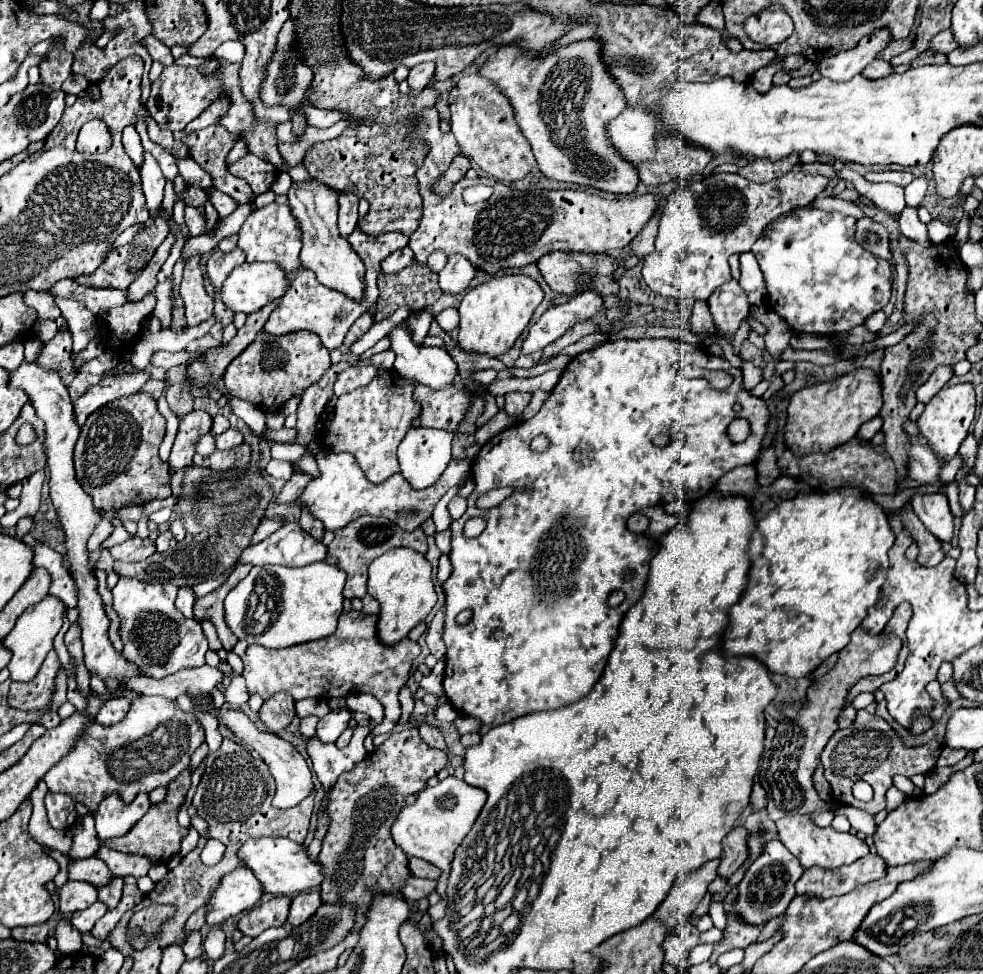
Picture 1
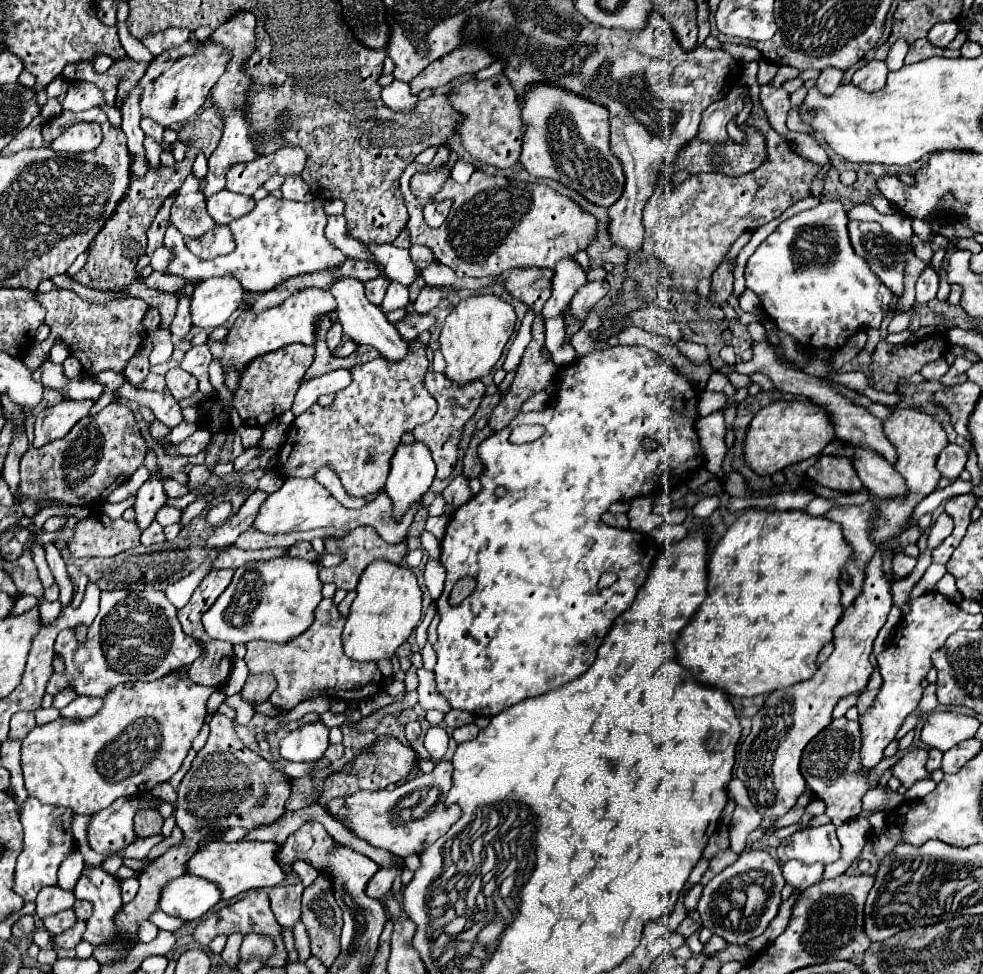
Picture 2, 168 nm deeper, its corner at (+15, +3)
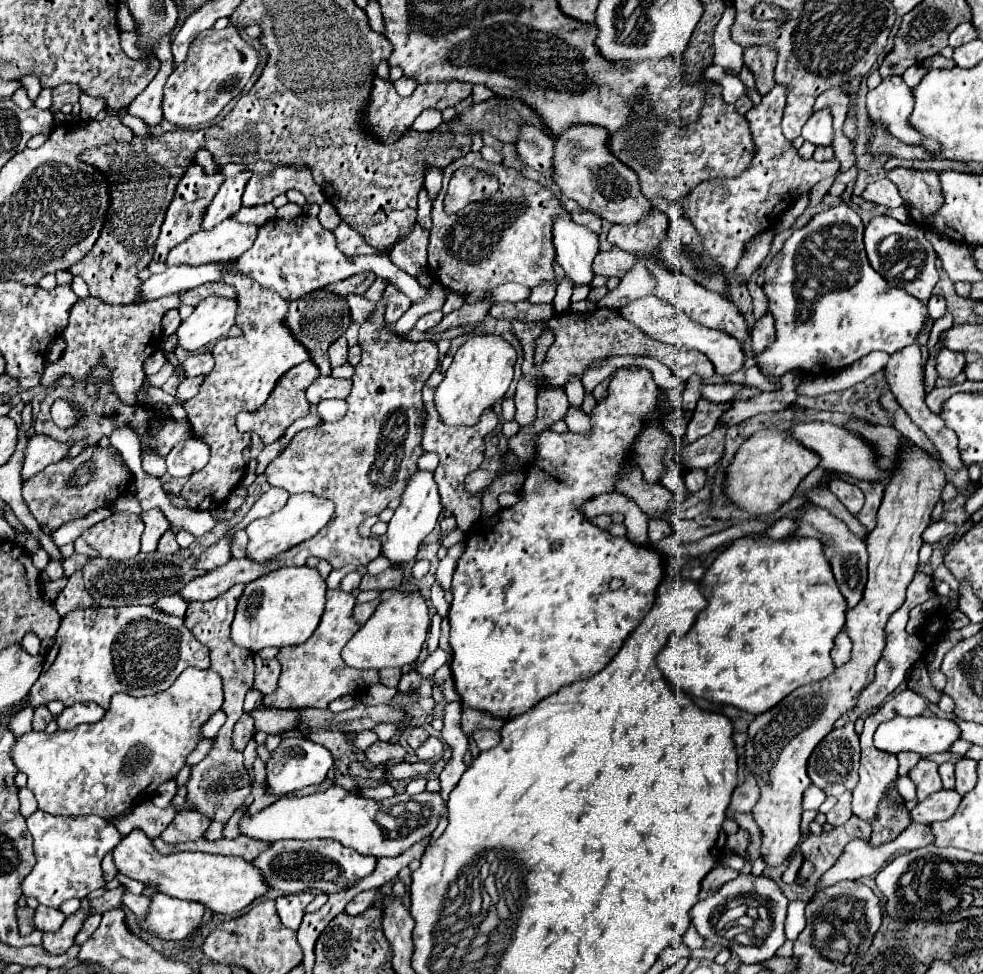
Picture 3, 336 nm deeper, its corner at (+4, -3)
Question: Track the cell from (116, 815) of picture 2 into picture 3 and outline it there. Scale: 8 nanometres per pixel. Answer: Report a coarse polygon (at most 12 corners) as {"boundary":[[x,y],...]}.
{"boundary":[[133,829],[113,849],[119,873],[237,913],[271,887],[231,855],[161,855]]}

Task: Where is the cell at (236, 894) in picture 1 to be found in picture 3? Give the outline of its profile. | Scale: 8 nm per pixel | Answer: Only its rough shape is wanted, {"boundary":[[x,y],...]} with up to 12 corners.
{"boundary":[[157,893],[143,927],[161,939],[185,939],[207,907]]}

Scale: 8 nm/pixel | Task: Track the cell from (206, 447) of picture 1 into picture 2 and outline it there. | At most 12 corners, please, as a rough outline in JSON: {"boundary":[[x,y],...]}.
{"boundary":[[182,421],[158,443],[180,443],[194,433],[196,423]]}

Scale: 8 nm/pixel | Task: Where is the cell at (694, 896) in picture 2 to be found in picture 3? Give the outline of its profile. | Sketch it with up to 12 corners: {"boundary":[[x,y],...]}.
{"boundary":[[691,925],[681,937],[689,949],[701,947],[705,939]]}

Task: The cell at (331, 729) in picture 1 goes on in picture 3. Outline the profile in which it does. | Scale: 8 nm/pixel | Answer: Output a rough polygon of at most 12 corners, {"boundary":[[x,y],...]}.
{"boundary":[[287,737],[267,763],[269,793],[321,783],[333,753]]}

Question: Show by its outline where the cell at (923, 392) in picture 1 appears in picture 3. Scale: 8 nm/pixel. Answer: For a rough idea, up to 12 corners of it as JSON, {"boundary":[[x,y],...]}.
{"boundary":[[943,349],[937,373],[953,381],[965,367],[963,353]]}

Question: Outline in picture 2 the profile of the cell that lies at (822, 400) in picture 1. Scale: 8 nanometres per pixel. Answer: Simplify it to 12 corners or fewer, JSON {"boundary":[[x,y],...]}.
{"boundary":[[810,401],[762,407],[744,435],[758,475],[818,455],[834,437]]}

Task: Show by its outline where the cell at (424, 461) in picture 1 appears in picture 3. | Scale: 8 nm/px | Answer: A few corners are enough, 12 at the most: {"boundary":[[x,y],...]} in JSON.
{"boundary":[[415,471],[389,521],[383,555],[413,561],[443,505],[431,471]]}

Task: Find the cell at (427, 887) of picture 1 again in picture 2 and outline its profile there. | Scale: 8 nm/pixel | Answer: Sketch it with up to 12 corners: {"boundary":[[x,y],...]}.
{"boundary":[[378,869],[368,881],[366,895],[382,899],[390,893],[402,869]]}

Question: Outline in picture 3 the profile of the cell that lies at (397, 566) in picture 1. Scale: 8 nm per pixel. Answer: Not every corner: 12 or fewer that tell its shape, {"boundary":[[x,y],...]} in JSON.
{"boundary":[[385,589],[343,647],[355,669],[417,661],[429,633],[419,591]]}

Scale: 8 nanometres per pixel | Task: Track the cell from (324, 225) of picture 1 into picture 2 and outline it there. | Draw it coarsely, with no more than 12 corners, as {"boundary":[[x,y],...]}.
{"boundary":[[340,279],[330,293],[338,321],[356,343],[400,361],[408,353],[364,283]]}

